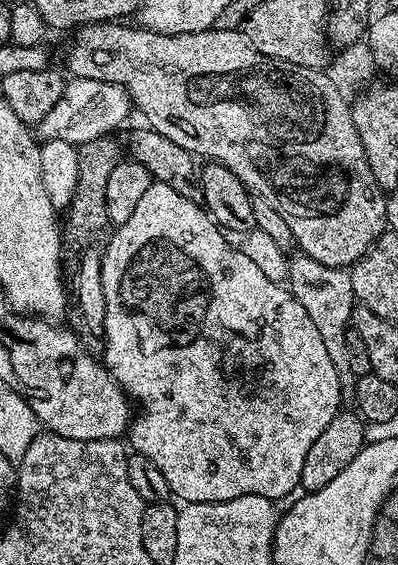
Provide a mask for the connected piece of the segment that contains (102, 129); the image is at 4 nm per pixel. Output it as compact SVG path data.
M71 77L61 91L61 99L53 103L49 115L41 119L37 126L37 133L44 142L49 140L65 140L65 142L78 146L88 143L98 137L114 134L115 128L133 113L131 97L120 85L105 83L97 79L84 77Z

